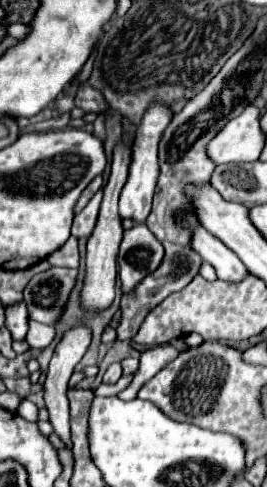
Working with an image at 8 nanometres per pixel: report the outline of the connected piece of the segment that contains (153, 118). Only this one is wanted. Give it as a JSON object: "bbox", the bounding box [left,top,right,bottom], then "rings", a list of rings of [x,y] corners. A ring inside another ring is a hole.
{"bbox":[119,107,171,223],"rings":[[[151,107],[147,115],[143,117],[143,123],[137,127],[137,139],[135,139],[135,157],[131,163],[129,179],[121,191],[119,199],[119,215],[121,219],[133,219],[135,223],[145,223],[147,215],[151,213],[151,199],[155,191],[155,179],[159,175],[159,163],[157,163],[157,143],[159,133],[163,133],[163,127],[171,119],[171,111],[163,111],[163,107]]]}

